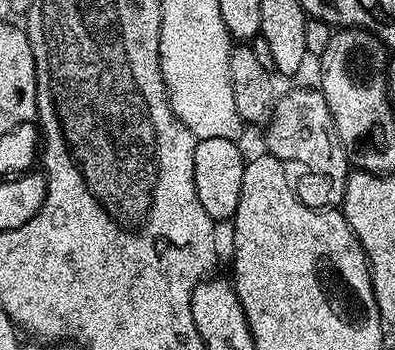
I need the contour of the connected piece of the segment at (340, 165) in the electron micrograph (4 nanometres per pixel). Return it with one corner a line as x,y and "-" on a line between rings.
318,88
315,89
295,89
292,93
287,93
278,98
275,102
275,108
271,110
271,116
266,122
267,129
267,149
266,152
270,156
275,157
278,161
284,163
292,163
296,161
299,165
304,165
309,172
315,177
320,177
327,184
327,201
326,204
331,207
340,204
343,192
345,191
345,183
349,172
349,162
345,151
339,142
339,136
335,130
333,123
333,115
329,111
329,107
325,103
322,92

